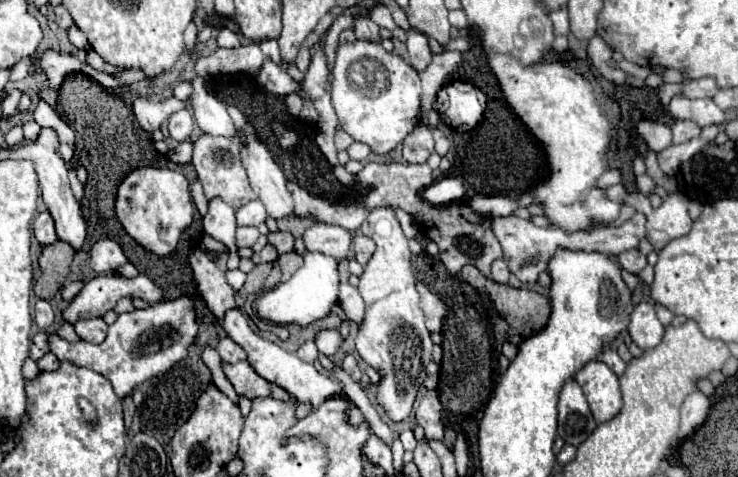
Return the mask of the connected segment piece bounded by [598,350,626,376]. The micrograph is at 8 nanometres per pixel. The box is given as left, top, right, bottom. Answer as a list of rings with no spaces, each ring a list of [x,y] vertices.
[[[608,350],[608,352],[602,352],[600,356],[598,356],[598,360],[602,360],[602,362],[606,362],[618,376],[622,376],[624,374],[624,370],[626,370],[626,364],[622,362],[622,358],[614,352],[614,350]]]

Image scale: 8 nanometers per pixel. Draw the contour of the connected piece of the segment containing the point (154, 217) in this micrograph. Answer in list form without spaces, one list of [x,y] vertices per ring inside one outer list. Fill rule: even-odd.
[[[154,166],[138,168],[132,170],[118,186],[118,196],[116,196],[118,220],[138,244],[142,244],[146,250],[158,256],[168,256],[176,250],[182,230],[186,230],[192,224],[192,214],[194,214],[194,202],[190,198],[188,180],[174,170],[154,168]]]

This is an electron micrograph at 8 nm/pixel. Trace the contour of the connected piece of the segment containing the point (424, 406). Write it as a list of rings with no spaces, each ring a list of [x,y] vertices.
[[[428,390],[428,394],[420,400],[420,404],[416,408],[416,420],[424,428],[426,438],[434,438],[434,440],[444,438],[444,426],[440,422],[440,410],[442,410],[442,406],[440,406],[438,394],[434,390]]]

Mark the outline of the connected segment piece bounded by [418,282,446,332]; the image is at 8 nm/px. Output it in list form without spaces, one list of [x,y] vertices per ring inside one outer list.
[[[418,282],[418,292],[420,292],[420,306],[426,314],[426,326],[430,332],[440,332],[442,330],[442,320],[446,316],[446,304],[428,290],[426,284]]]

